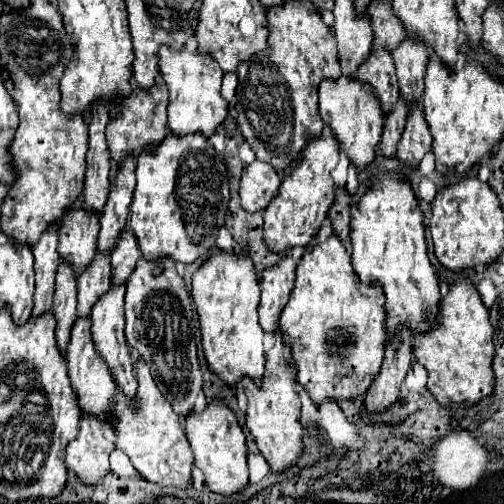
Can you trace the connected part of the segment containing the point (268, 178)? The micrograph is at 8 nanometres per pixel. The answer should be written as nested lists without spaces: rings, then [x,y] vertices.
[[[254,161],[250,163],[240,181],[240,199],[242,199],[242,209],[248,213],[264,211],[266,205],[278,195],[278,185],[280,177],[278,173],[264,161]]]

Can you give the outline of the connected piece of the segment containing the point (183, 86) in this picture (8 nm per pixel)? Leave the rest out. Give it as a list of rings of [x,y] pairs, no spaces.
[[[168,47],[160,49],[160,73],[168,85],[170,103],[168,103],[168,129],[176,137],[202,133],[204,137],[212,137],[216,129],[224,123],[228,115],[228,101],[220,95],[222,85],[222,69],[210,55],[190,53],[186,47],[180,51],[172,51]]]

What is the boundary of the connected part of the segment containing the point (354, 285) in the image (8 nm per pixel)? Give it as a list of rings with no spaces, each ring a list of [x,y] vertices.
[[[330,235],[324,243],[304,253],[296,269],[294,291],[290,301],[280,315],[280,333],[284,343],[290,347],[290,363],[296,367],[296,381],[308,391],[312,403],[320,407],[324,401],[352,401],[364,395],[380,373],[380,365],[386,349],[386,327],[384,327],[384,293],[380,285],[366,285],[358,279],[352,269],[350,255],[336,235]]]

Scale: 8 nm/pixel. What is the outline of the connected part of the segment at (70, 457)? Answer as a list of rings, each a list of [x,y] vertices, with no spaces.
[[[82,417],[78,439],[66,447],[66,465],[82,485],[100,485],[110,473],[110,453],[114,441],[102,431],[94,417]]]

